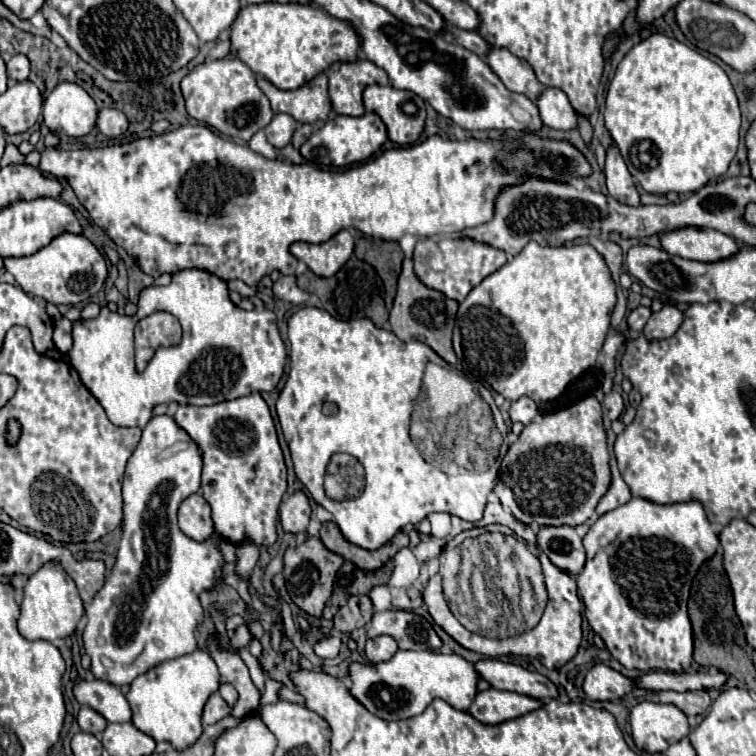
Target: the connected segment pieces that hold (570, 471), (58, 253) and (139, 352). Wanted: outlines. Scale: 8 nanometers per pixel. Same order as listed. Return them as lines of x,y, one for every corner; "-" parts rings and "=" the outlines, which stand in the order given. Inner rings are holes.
595,396
558,411
558,413
538,414
538,420
526,425
516,443
510,445
506,457
502,459
502,469
494,493
498,495
504,507
510,507
512,515
530,525
534,531
538,527
576,527
594,515
598,499
606,493
610,485
610,467
608,467
608,447
606,433
602,425
602,407
=
62,233
52,239
50,245
28,257
4,259
6,271
10,271
16,283
32,297
40,297
54,305
78,305
92,299
104,285
108,275
106,261
98,249
84,237
74,233
-
74,279
74,281
72,281
=
152,313
136,325
136,367
142,371
162,345
178,345
182,329
170,313

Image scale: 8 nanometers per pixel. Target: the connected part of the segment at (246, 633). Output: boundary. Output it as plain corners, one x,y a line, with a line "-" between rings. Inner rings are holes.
240,625
240,627
234,631
234,635
232,635
232,639
230,639
228,643
230,643
232,649
240,649
240,647
248,645
250,639
252,639
252,635
250,635
250,631
246,625

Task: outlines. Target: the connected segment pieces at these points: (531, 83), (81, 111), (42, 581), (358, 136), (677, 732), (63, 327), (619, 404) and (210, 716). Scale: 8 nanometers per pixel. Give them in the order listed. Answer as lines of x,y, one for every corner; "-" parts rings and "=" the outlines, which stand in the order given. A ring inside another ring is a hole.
492,47
488,53
488,63
510,91
528,95
528,99
532,101
540,97
540,91
544,91
544,85
536,79
536,73
532,71
532,67
528,67
524,59
512,55
508,49
=
58,83
44,101
44,125
68,137
88,135
98,119
96,101
76,83
=
42,565
34,575
30,575
26,587
24,587
24,599
22,599
22,615
18,619
18,631
26,639
64,639
74,633
78,621
84,615
84,603
78,595
74,579
66,575
66,571
=
364,113
360,117
336,115
334,119
328,119
320,131
310,135
310,139
300,147
300,153
304,159
310,159
318,165
344,167
368,159
372,153
376,153
382,147
386,139
388,139
386,125
376,113
=
642,701
630,711
632,739
638,749
658,755
672,743
684,739
690,731
686,715
676,705
=
64,317
54,325
54,345
62,353
68,353
72,349
72,323
=
612,391
610,395
606,395
606,397
604,397
604,405
606,405
608,417
610,417
612,421
620,419
620,415
622,415
622,411
624,411
624,399
622,399
622,395
620,395
618,391
=
212,693
210,699
204,705
204,715
202,715
202,723
210,725
210,723
218,723
220,719
224,719
226,715
230,715
230,707
224,703
224,699
218,693

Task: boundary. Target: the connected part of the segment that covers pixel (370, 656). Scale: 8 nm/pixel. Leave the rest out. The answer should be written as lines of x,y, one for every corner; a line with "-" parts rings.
382,635
382,637
376,637
376,639
368,639
366,641
366,659
370,663
382,663
382,661
388,661
392,659
392,655
398,651
396,647
396,641
388,635

